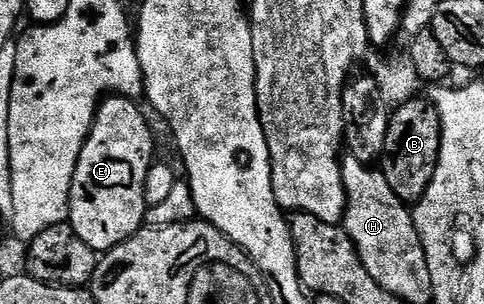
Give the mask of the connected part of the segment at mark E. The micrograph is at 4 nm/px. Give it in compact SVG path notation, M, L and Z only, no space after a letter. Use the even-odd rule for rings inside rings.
M106 98L101 101L93 117L93 125L79 154L79 162L73 167L73 185L69 195L69 218L67 223L83 238L83 242L93 245L99 254L109 251L114 244L121 244L125 237L132 236L143 224L143 189L151 167L149 160L149 124L141 117L141 112L133 108L129 98Z

